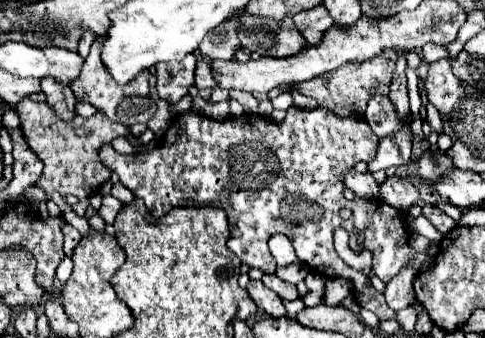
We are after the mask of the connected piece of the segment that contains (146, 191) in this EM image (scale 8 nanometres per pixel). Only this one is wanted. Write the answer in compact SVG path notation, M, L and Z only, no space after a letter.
M290 106L286 110L286 118L278 124L256 114L232 116L226 122L216 122L198 114L180 114L170 122L170 128L154 150L146 154L120 154L110 142L106 142L100 150L100 160L118 174L120 182L130 188L134 196L146 202L146 208L154 218L180 206L180 200L192 200L200 206L220 204L230 222L228 248L242 260L242 264L248 268L260 268L264 274L274 274L274 259L266 242L272 234L286 234L292 240L300 262L308 264L312 270L324 270L326 278L348 278L356 288L356 300L362 308L368 308L380 320L394 320L396 312L388 308L384 294L376 292L366 274L346 266L334 250L334 230L342 226L340 210L344 206L344 172L354 168L356 162L374 160L376 148L378 136L366 122L334 118L334 114L322 106L316 110Z

